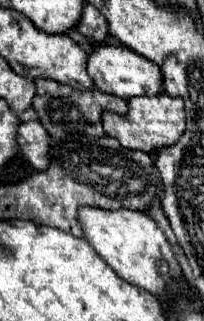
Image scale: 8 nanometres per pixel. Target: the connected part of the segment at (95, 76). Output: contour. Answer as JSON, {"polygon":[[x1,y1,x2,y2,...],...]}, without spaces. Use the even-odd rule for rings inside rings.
{"polygon":[[96,44,92,52,88,52,88,76,94,86,102,92,110,92,114,96,122,96,124,100,132,96,156,96,162,90,162,74,158,66,134,50,116,46,116,44]]}

